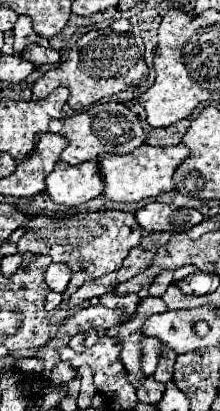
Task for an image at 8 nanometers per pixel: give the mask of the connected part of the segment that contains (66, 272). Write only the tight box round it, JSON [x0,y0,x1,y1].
[45,263,71,293]

